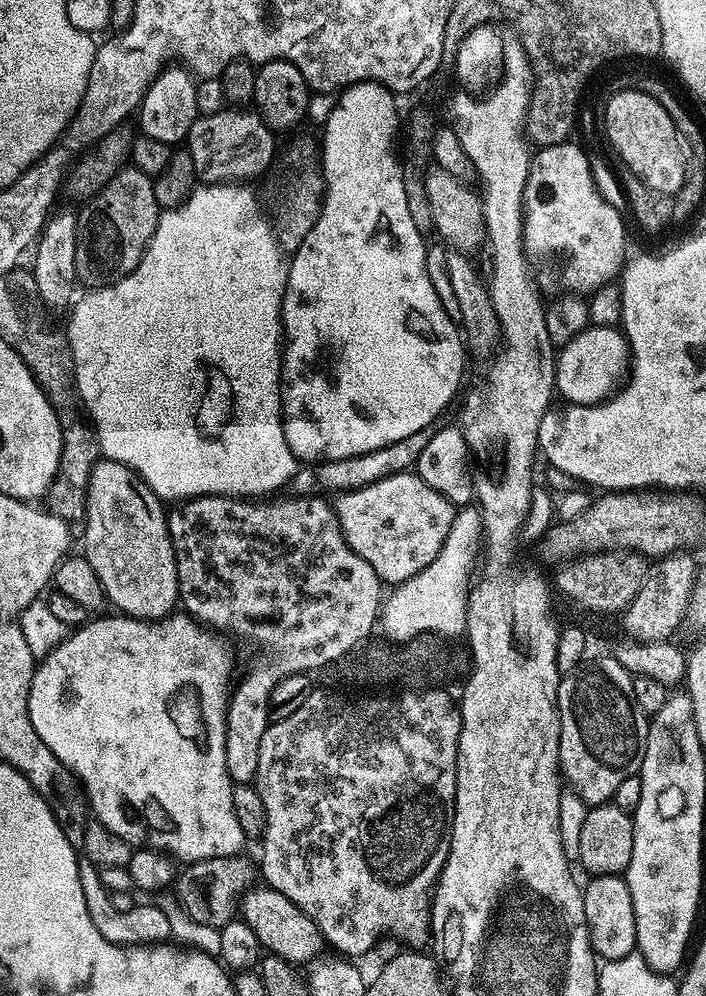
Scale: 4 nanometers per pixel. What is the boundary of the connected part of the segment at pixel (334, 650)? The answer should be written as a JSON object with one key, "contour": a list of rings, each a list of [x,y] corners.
{"contour":[[[291,494],[284,496],[281,500],[272,500],[276,498],[241,498],[239,496],[194,496],[190,500],[179,501],[176,508],[167,513],[168,529],[170,538],[174,546],[174,558],[176,559],[176,569],[178,570],[178,590],[180,591],[179,603],[184,604],[183,611],[191,616],[197,624],[208,630],[217,628],[220,632],[229,632],[232,636],[240,639],[242,647],[248,651],[248,657],[244,660],[244,677],[240,681],[235,681],[231,689],[227,711],[224,714],[224,770],[227,779],[233,784],[252,784],[256,778],[258,770],[258,746],[262,746],[262,734],[266,734],[270,717],[268,712],[268,703],[271,700],[271,691],[283,679],[290,675],[300,673],[312,674],[317,670],[325,668],[332,664],[342,654],[353,651],[357,646],[363,645],[368,637],[373,635],[374,624],[368,620],[344,620],[344,608],[372,608],[375,609],[381,603],[382,581],[378,574],[374,574],[374,566],[366,562],[346,542],[344,535],[340,530],[340,524],[336,521],[335,509],[326,501],[319,500],[316,494],[301,495]]]}

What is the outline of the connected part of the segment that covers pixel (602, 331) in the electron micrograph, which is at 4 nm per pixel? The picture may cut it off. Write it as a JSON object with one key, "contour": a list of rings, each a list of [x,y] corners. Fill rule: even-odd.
{"contour":[[[616,326],[584,328],[565,344],[559,345],[555,357],[556,392],[564,395],[568,404],[599,404],[608,399],[617,391],[630,366],[629,346],[623,331]]]}

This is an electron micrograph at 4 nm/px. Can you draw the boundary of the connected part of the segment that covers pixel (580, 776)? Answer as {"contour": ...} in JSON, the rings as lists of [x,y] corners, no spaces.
{"contour":[[[604,654],[601,660],[590,660],[561,675],[556,705],[560,715],[560,771],[563,779],[572,783],[569,784],[571,791],[595,806],[609,803],[626,778],[640,775],[642,758],[648,745],[649,717],[645,716],[638,702],[634,702],[631,672],[610,654]]]}

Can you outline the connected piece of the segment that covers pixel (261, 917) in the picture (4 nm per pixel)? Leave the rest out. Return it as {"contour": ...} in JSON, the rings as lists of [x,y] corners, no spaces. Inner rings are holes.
{"contour":[[[267,886],[256,887],[249,887],[240,897],[238,912],[248,923],[250,930],[254,930],[261,949],[267,950],[273,956],[280,956],[293,966],[305,965],[325,951],[325,941],[313,920],[295,906],[290,898]]]}

